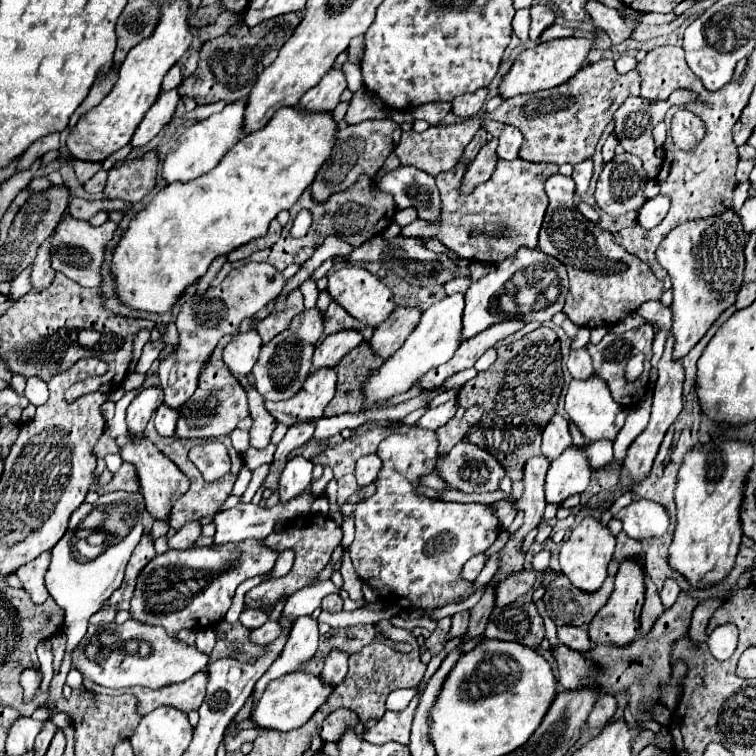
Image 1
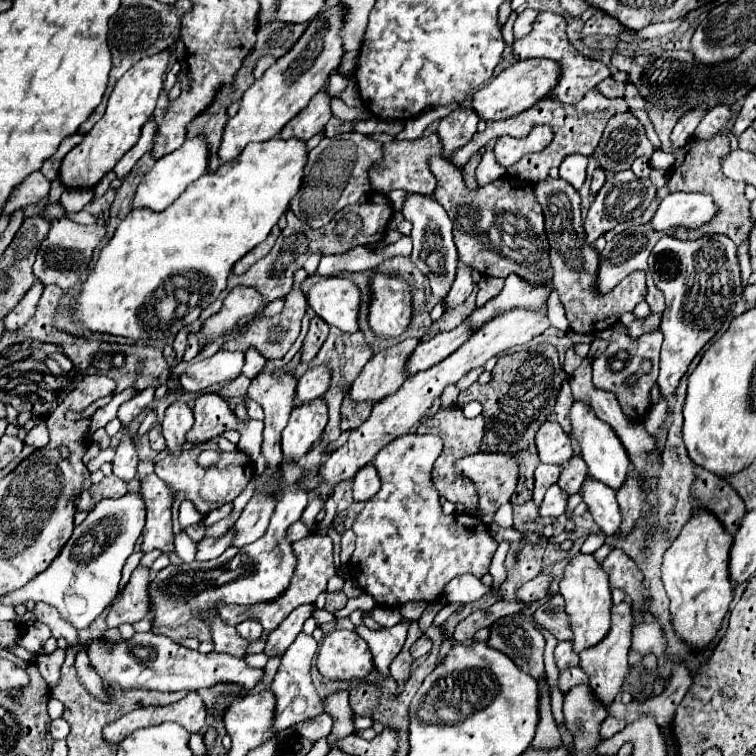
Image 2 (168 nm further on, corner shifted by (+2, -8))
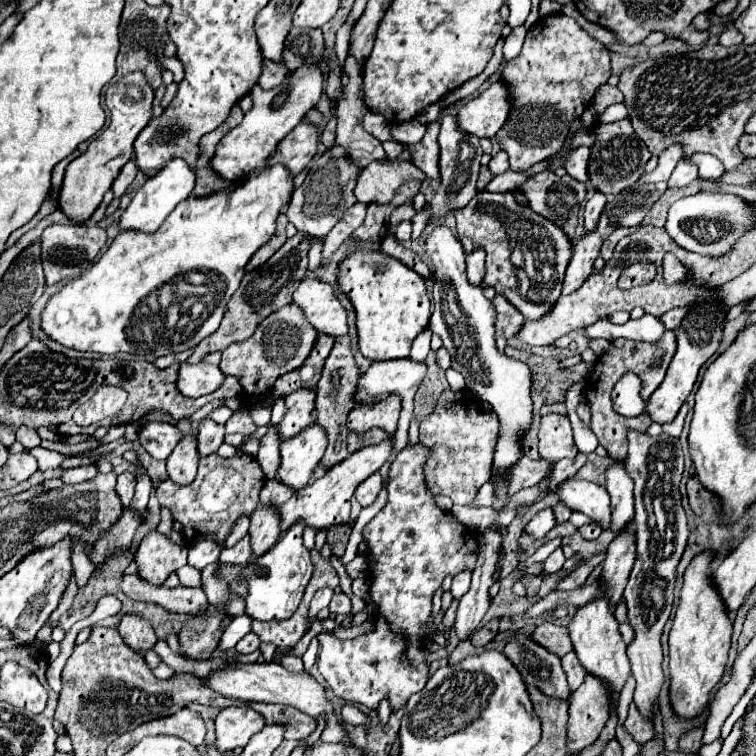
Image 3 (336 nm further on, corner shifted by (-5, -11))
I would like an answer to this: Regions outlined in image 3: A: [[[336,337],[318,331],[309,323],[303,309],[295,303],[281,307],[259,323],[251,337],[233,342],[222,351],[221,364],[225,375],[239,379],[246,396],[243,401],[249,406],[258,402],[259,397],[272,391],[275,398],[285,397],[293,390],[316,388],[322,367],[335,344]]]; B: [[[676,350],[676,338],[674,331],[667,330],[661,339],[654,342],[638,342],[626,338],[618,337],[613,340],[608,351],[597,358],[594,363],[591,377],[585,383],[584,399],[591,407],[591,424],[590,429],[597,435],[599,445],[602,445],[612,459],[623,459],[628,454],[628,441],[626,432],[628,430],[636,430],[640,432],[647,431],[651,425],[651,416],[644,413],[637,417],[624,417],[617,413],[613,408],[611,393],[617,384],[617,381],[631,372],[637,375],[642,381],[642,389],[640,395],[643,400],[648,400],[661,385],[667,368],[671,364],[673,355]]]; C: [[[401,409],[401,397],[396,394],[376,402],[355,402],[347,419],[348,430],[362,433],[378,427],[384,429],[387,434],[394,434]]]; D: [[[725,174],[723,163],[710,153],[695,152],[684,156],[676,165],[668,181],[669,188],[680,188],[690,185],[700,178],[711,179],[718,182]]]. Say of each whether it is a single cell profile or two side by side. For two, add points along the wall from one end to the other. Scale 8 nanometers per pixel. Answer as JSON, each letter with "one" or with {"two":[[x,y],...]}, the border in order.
{"A":{"two":[[318,333],[312,348],[301,365],[282,374],[273,383],[270,388],[271,390]]},"B":"one","C":"one","D":{"two":[[683,159],[697,167],[697,176],[699,178]]}}

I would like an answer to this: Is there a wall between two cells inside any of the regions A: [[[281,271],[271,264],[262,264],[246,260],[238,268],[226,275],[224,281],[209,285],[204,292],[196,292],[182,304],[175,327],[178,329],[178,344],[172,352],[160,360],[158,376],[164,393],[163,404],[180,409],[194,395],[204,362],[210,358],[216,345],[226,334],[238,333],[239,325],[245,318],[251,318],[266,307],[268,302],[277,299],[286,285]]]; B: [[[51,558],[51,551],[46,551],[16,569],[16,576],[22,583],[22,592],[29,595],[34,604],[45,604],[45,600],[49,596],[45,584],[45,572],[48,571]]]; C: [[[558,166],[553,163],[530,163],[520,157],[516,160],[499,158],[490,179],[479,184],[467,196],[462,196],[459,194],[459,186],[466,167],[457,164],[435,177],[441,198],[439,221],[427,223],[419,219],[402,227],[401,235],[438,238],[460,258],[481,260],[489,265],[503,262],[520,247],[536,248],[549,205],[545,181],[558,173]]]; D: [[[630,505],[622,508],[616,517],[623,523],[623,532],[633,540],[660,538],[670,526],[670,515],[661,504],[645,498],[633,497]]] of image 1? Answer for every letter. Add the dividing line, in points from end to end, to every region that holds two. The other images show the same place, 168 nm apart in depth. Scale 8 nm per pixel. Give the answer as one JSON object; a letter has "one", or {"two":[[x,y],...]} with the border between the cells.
{"A":"one","B":"one","C":"one","D":"one"}

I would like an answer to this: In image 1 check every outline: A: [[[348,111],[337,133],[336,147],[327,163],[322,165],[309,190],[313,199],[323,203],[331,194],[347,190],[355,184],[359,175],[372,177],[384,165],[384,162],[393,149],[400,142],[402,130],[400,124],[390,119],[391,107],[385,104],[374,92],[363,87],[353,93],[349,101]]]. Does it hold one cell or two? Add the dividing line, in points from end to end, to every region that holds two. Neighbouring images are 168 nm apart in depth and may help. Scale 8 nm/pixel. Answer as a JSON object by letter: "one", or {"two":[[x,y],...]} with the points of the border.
{"A":{"two":[[389,119],[370,118],[363,119],[358,123],[343,123]]}}

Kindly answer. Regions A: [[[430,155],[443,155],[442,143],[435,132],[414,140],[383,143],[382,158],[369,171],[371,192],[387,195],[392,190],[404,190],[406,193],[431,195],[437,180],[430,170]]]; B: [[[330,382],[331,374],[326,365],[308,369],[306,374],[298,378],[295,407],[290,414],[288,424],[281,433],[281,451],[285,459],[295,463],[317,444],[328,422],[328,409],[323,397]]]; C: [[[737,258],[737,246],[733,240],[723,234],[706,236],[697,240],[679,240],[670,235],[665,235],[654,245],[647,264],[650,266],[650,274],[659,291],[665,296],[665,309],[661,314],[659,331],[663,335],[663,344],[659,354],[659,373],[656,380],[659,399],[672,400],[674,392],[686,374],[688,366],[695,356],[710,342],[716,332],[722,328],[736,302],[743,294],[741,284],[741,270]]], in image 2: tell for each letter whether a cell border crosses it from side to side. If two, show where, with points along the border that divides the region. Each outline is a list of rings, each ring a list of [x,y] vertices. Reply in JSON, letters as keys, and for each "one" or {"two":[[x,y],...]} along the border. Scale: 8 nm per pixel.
{"A":"one","B":{"two":[[322,398],[317,397],[295,407]]},"C":"one"}

